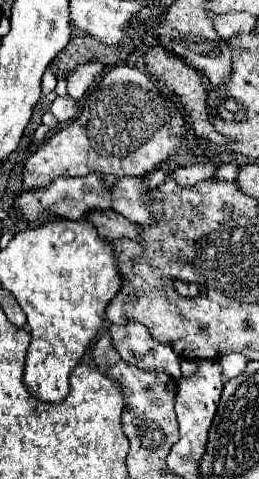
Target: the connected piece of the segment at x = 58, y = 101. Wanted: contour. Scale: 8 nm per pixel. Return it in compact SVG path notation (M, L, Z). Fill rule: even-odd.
M58 95L54 101L52 101L52 107L50 107L52 115L60 121L60 123L70 123L76 115L78 115L78 101L68 97L68 95Z

